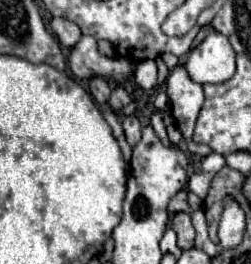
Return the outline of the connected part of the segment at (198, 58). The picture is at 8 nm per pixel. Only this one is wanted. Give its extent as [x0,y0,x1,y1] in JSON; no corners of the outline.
[185,31,235,83]

